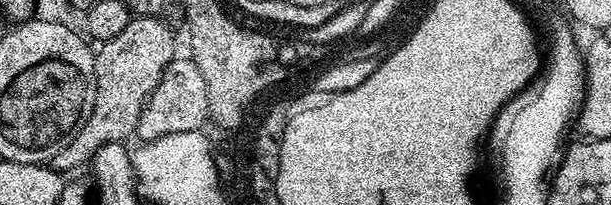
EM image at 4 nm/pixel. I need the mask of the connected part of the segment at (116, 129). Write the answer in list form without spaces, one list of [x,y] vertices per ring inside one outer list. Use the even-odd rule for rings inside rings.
[[[133,16],[119,35],[114,35],[114,39],[103,42],[95,50],[94,107],[86,123],[72,134],[72,142],[52,157],[51,168],[68,175],[71,169],[80,169],[83,165],[85,168],[106,143],[123,142],[128,139],[124,137],[131,138],[135,134],[148,96],[160,82],[164,68],[174,60],[175,53],[172,52],[176,49],[176,41],[172,38],[172,29],[160,20],[159,16]]]

